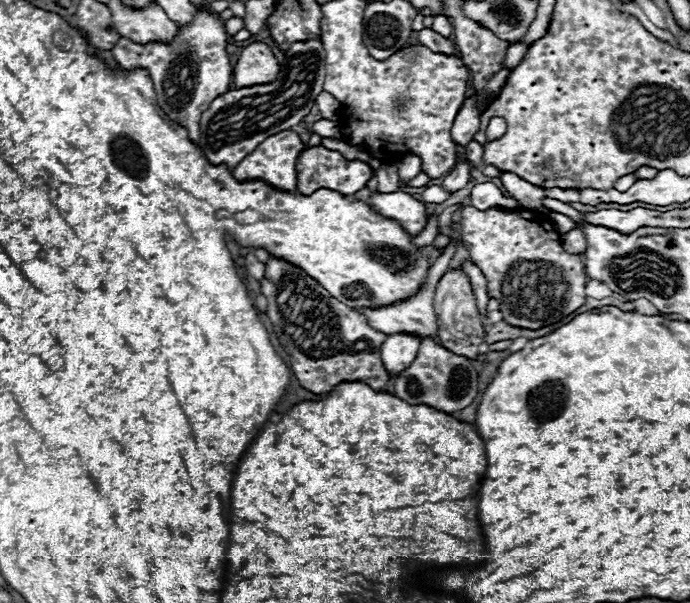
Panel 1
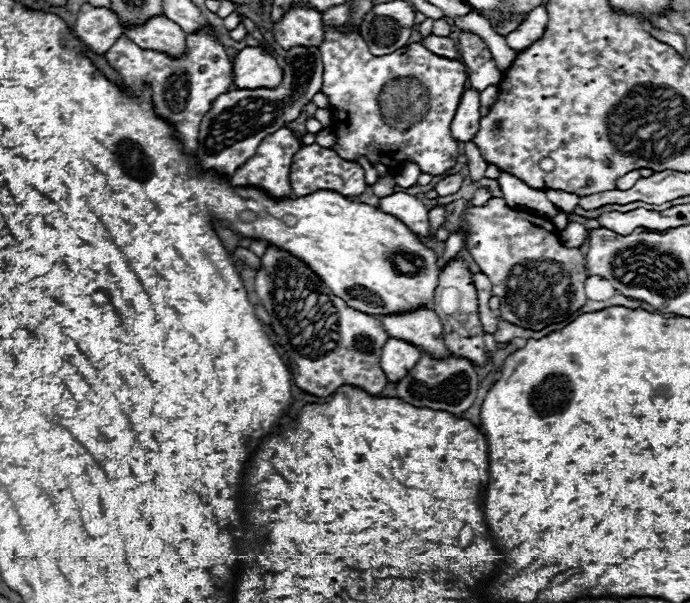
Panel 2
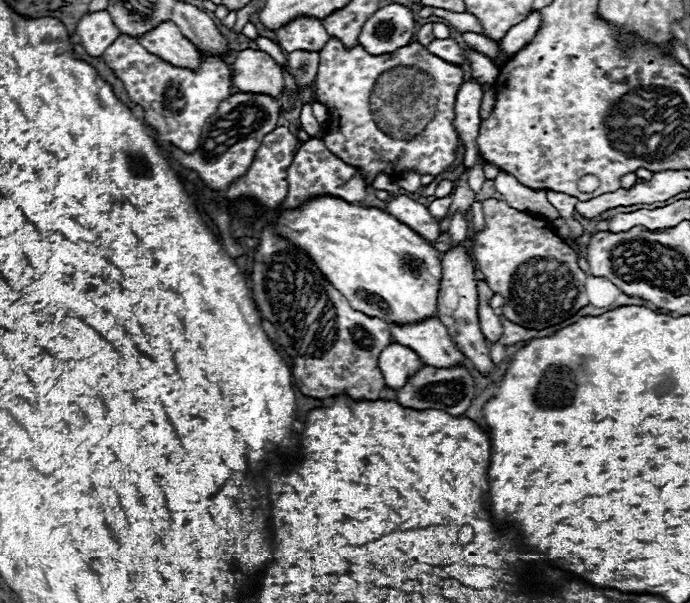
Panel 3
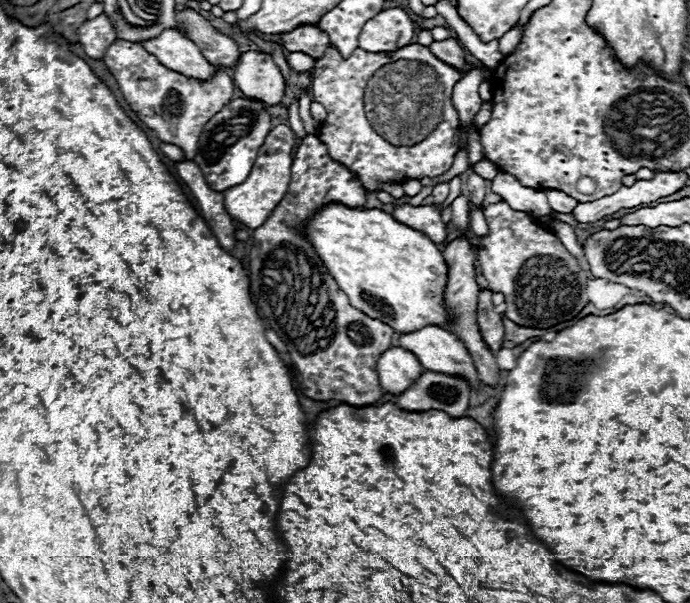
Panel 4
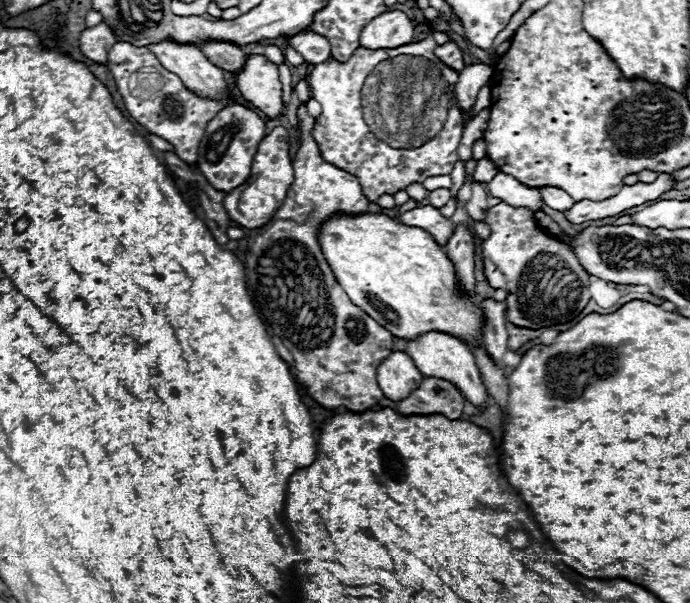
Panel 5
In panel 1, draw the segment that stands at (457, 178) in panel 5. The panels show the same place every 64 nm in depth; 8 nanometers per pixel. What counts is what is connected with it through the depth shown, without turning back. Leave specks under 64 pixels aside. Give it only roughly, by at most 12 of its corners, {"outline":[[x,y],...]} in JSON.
{"outline":[[436,216],[428,218],[426,228],[414,236],[414,246],[424,248],[434,242]]}

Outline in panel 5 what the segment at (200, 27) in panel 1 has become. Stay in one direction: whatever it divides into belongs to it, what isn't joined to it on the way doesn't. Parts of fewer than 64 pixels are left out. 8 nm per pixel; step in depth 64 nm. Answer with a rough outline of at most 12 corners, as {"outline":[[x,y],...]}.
{"outline":[[116,42],[106,66],[130,116],[196,164],[226,106],[196,96],[148,48]]}

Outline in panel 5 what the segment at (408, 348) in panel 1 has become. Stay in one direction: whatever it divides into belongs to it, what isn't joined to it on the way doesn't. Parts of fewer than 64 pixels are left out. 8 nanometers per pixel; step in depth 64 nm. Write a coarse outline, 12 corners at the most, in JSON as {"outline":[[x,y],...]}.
{"outline":[[394,350],[378,366],[384,396],[398,402],[422,382],[408,354]]}

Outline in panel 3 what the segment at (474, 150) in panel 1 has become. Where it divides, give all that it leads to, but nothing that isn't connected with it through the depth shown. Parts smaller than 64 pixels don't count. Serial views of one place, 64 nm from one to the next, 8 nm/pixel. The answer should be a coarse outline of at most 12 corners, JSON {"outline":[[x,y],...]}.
{"outline":[[476,160],[472,168],[466,170],[468,184],[478,192],[484,184],[484,160]]}

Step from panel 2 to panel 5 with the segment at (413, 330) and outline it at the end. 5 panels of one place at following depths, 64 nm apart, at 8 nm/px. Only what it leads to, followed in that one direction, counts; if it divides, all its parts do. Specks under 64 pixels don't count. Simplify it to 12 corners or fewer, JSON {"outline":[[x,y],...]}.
{"outline":[[430,330],[406,350],[424,376],[454,380],[484,402],[474,356],[456,336]]}

